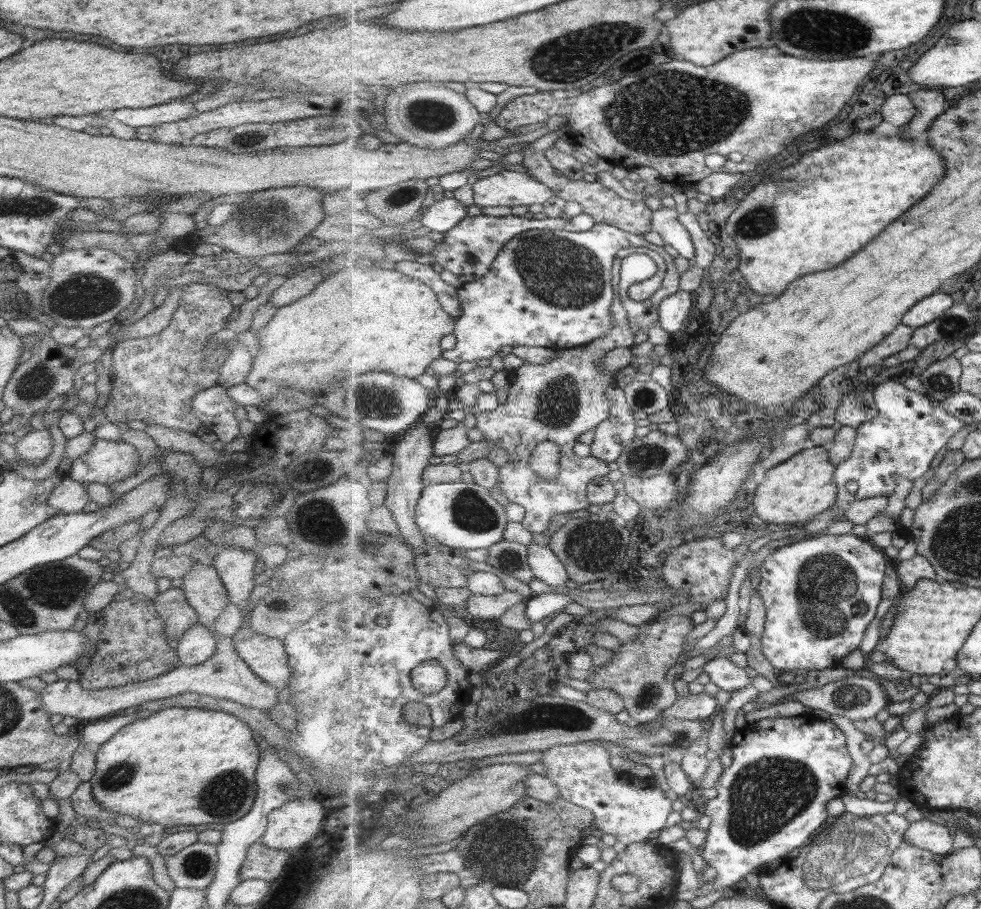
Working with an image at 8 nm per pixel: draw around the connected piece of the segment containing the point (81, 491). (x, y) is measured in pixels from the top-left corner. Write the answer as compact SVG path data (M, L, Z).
M66 476L54 488L54 491L48 497L47 503L48 506L53 506L61 514L68 514L82 511L82 508L90 500L91 498L86 493L86 489L84 489L84 484Z

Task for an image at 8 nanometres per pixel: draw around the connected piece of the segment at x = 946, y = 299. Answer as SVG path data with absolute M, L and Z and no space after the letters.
M944 290L940 293L934 293L931 297L919 302L906 316L904 324L918 329L938 320L943 314L950 310L957 300L954 296L946 294Z

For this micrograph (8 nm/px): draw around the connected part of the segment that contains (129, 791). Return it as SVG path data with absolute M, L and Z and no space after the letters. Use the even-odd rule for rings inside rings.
M166 708L156 712L154 718L136 720L120 728L95 750L96 770L89 780L92 796L106 811L131 816L148 825L226 825L243 818L254 804L254 776L261 758L258 742L252 728L232 714Z

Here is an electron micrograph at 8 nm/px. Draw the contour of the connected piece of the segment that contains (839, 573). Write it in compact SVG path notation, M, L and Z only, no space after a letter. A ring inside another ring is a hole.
M818 535L786 545L760 567L760 591L769 608L762 644L780 672L807 668L811 674L842 667L848 654L862 648L868 626L884 598L888 555L867 537Z

